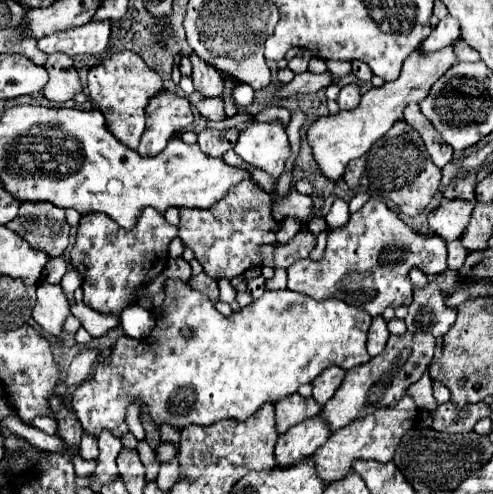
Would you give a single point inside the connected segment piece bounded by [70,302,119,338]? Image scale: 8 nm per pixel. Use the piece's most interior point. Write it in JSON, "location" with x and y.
{"location":[97,324]}

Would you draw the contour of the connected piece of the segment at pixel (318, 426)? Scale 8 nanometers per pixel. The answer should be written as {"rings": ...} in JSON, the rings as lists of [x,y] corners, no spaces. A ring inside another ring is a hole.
{"rings":[[[318,416],[304,420],[298,426],[290,428],[276,442],[276,448],[274,448],[276,466],[278,468],[294,466],[294,464],[310,458],[332,434],[328,430],[330,430],[328,424],[324,420],[320,420]]]}

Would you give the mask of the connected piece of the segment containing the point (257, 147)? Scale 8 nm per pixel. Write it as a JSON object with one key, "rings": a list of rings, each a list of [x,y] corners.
{"rings":[[[250,122],[238,136],[234,152],[254,168],[278,178],[290,158],[286,128],[280,122]]]}

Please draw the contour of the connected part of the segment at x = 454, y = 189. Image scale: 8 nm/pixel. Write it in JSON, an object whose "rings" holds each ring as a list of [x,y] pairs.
{"rings":[[[468,174],[468,178],[452,182],[446,190],[444,190],[444,198],[448,200],[474,200],[474,184],[476,184],[476,174]]]}

